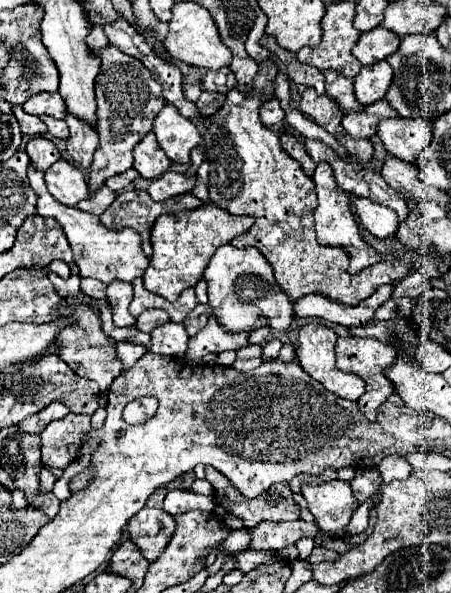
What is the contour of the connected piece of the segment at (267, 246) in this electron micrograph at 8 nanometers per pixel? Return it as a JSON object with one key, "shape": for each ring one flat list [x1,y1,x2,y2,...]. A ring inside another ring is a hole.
{"shape":[[266,61,260,67,258,79,254,89,266,91,264,95,242,95,238,89,230,91,230,95,226,95,226,103,222,105,222,109,212,115,212,123,206,127,204,133,204,155,206,161,210,163,210,201,230,213,236,215,252,215,256,219,256,223,252,225,252,229,234,239,230,245,236,249,242,247,256,247,266,261,274,267,274,277,276,283,280,285,280,289,290,297,292,303,296,303,300,297,310,295,310,293,318,293,324,297,330,297,336,303,342,305,358,305,360,301,364,301,366,297,370,297,374,293,376,287,384,285,384,283,398,283,400,279,404,279,410,273,410,265,402,263,398,259,388,259,382,257,382,263,376,263,374,267,368,267,366,271,360,271,358,275,348,275,346,267,348,267,348,255,346,251,342,251,340,247,322,247,316,241,316,233,314,233,314,207,316,207,316,195,314,195,314,183,310,177,304,175,302,167,298,167,298,163,294,163,294,159,290,159,290,155,286,155,280,147,280,139,274,131,270,131,268,127,262,125,258,111,260,105,266,99,274,97,274,87,272,87,272,79,276,77,276,63]]}

